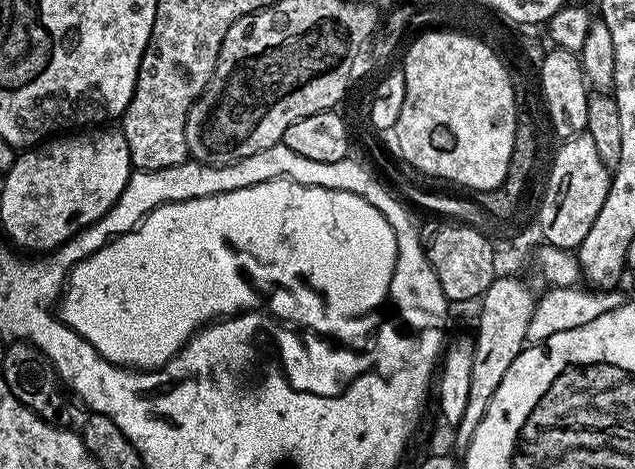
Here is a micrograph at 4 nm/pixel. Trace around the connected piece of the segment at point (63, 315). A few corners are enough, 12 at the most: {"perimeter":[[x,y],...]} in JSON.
{"perimeter":[[253,182],[167,202],[68,273],[103,358],[267,313],[377,329],[394,228],[362,196]]}

